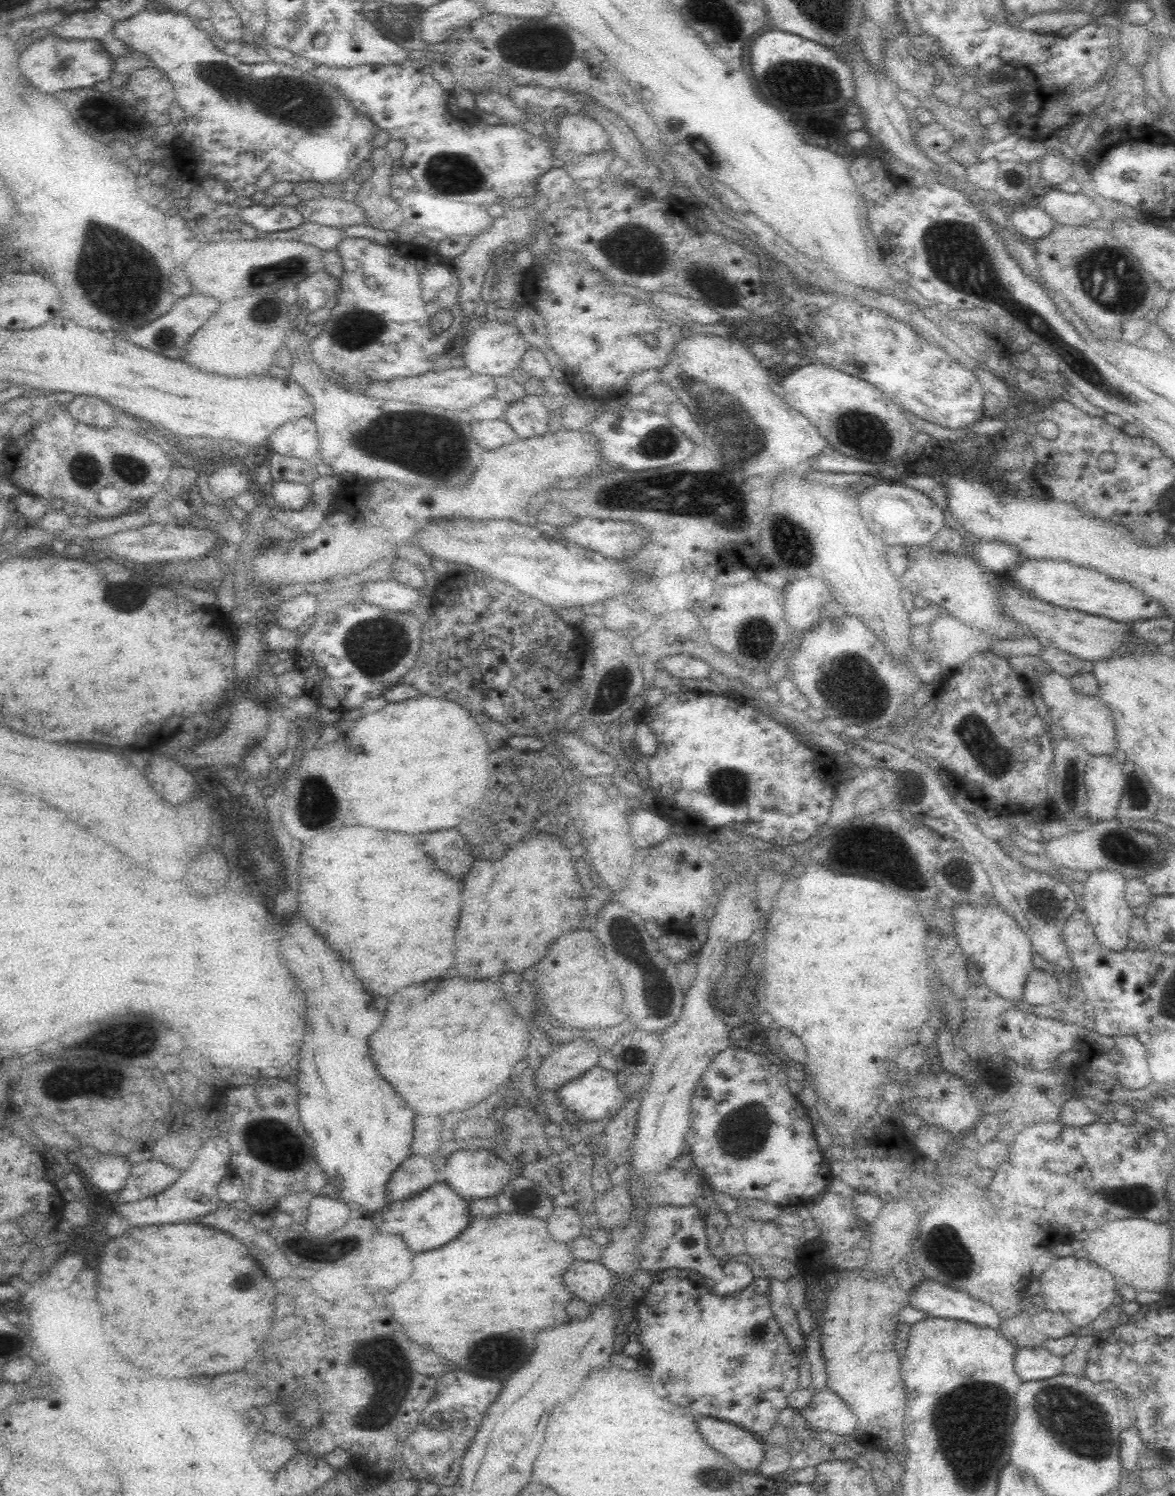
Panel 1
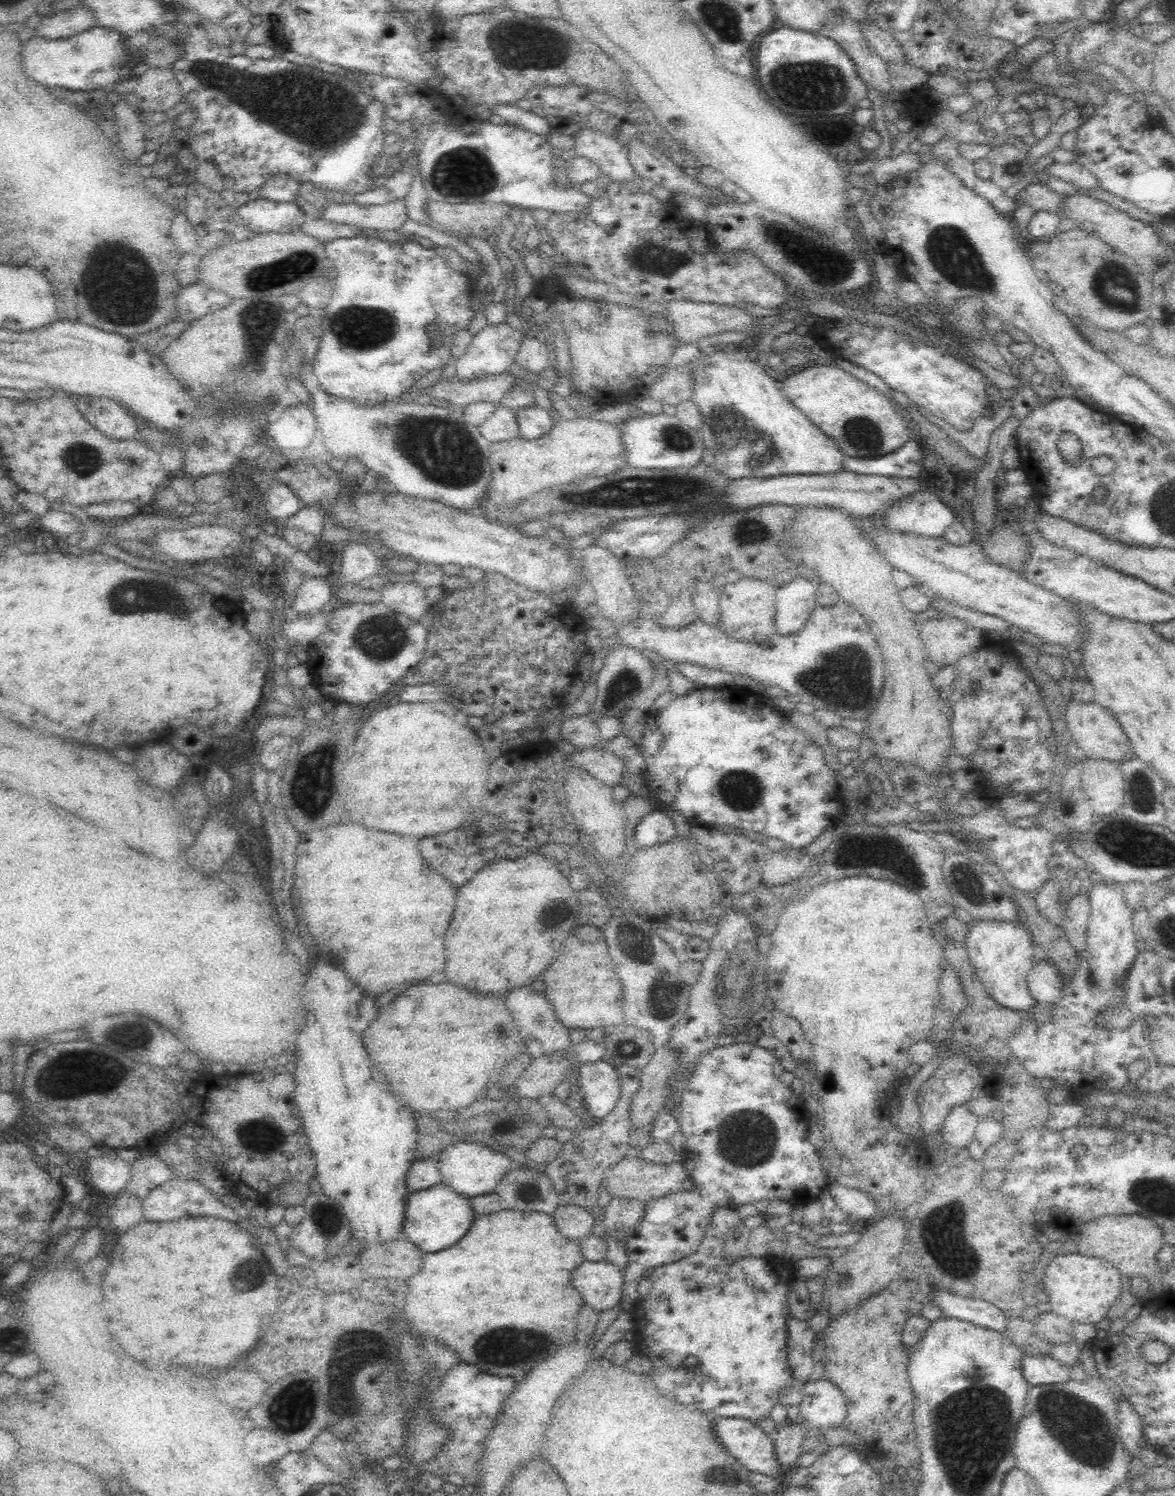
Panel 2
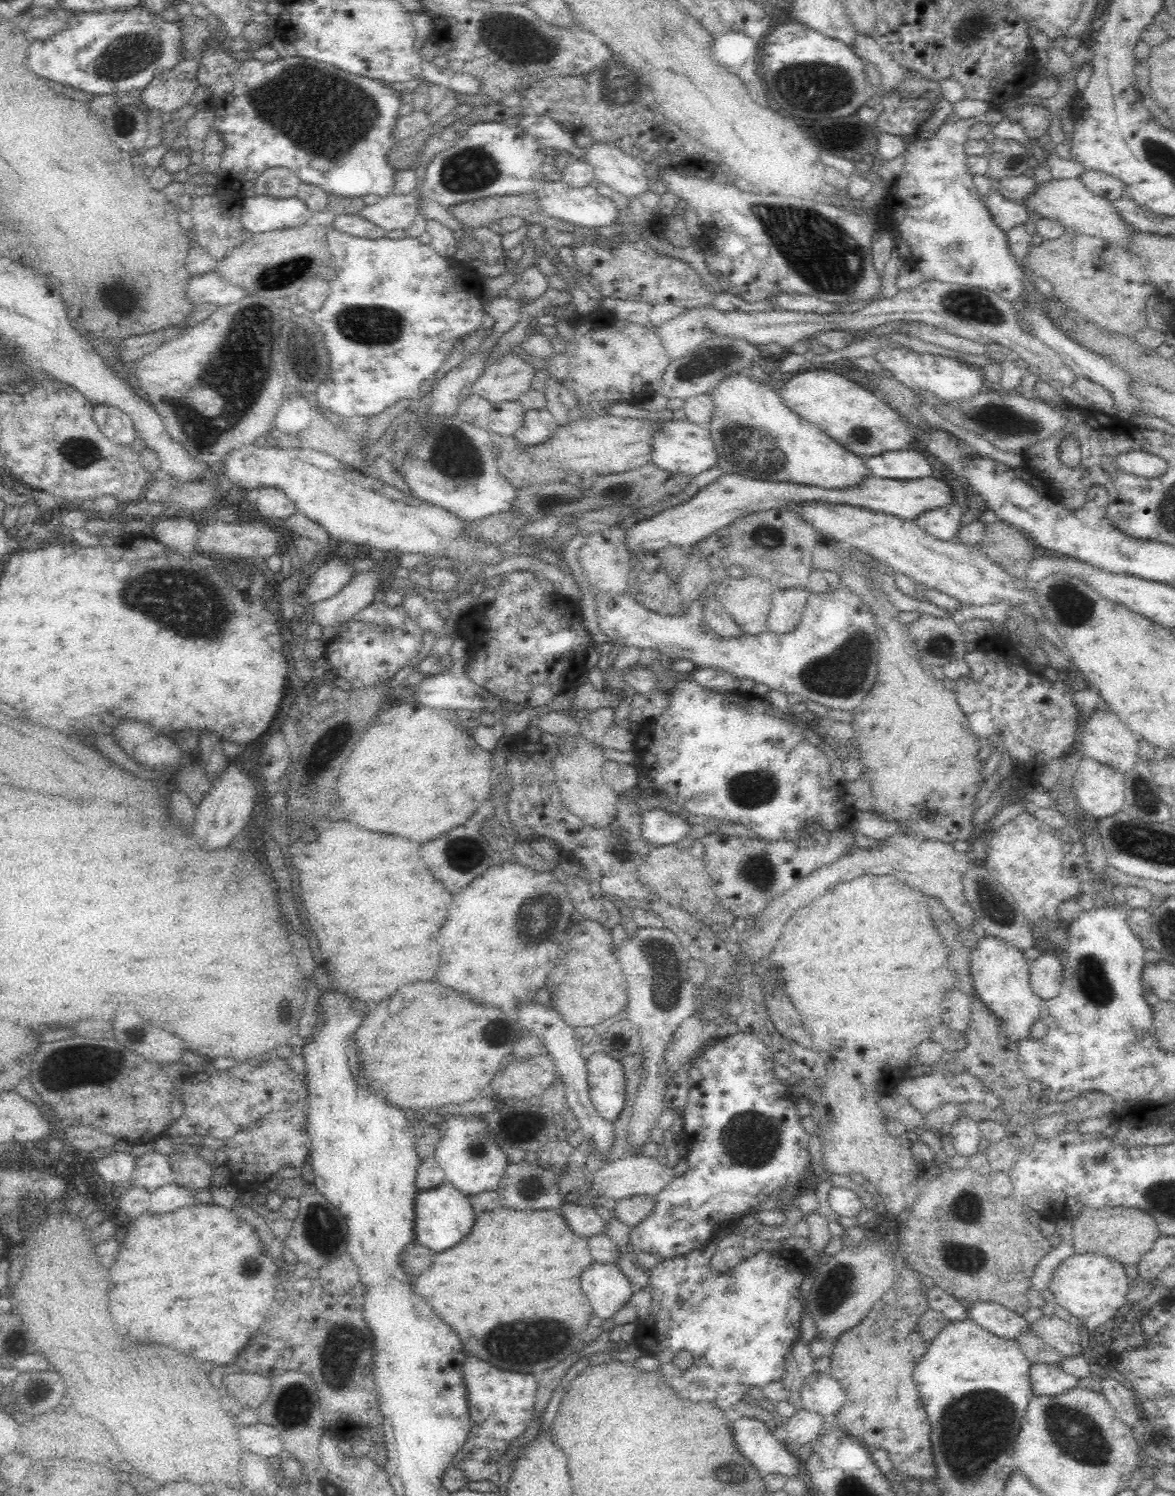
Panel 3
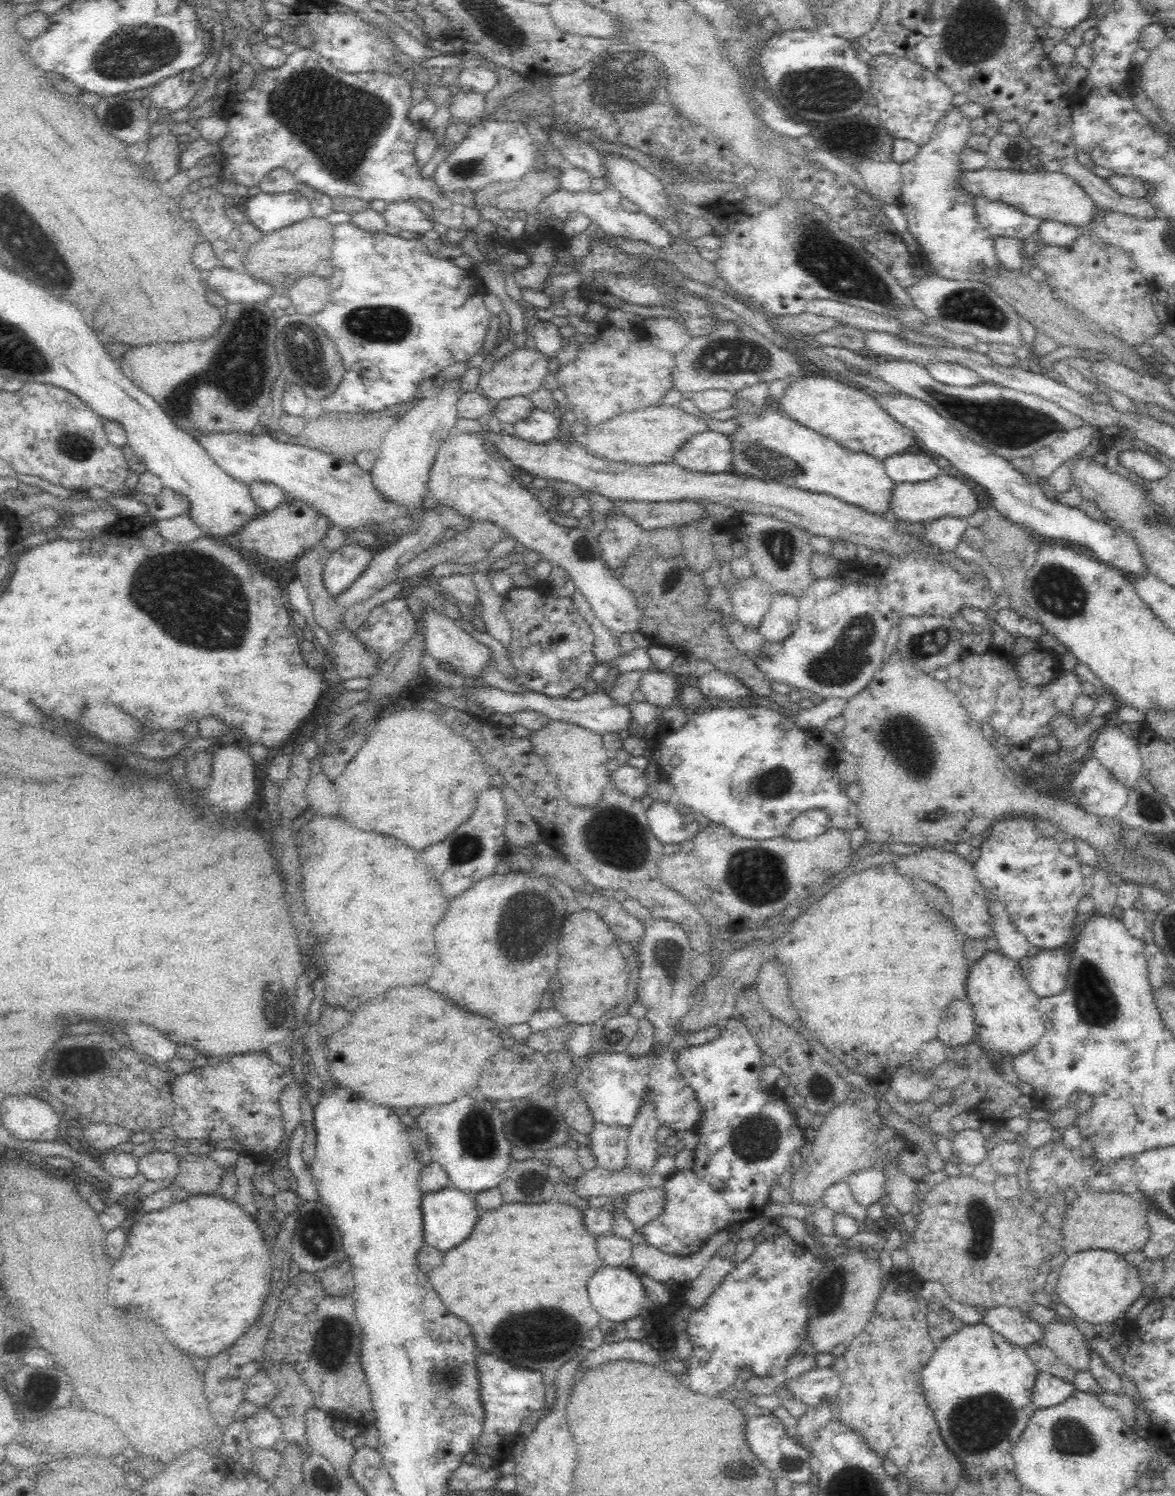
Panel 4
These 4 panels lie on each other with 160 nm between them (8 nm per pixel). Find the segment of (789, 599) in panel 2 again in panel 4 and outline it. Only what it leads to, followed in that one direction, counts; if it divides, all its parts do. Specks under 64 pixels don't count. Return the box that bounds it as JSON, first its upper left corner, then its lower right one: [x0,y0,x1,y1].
[758,593,798,643]

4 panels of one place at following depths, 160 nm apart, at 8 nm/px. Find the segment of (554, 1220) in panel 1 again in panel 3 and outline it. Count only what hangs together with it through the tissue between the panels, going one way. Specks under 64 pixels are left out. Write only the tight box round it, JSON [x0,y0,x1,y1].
[558,1202,604,1238]

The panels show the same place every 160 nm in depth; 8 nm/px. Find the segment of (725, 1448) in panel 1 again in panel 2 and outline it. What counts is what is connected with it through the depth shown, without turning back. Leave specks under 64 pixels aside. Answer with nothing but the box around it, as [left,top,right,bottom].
[714,1418,785,1478]

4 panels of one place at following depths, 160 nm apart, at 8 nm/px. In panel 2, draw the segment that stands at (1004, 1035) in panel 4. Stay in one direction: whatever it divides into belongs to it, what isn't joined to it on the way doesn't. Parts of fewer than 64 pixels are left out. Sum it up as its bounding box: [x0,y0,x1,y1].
[964,920,1038,1022]

